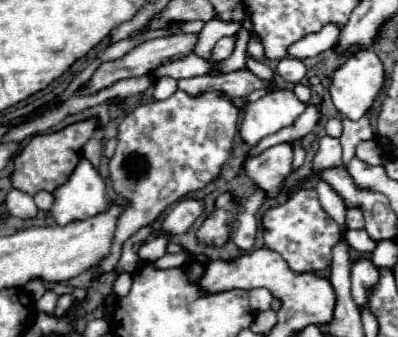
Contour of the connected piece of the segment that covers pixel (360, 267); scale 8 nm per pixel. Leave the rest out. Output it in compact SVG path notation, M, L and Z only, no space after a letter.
M357 258L351 266L351 292L353 300L363 306L367 302L367 290L379 280L379 270L369 258Z

